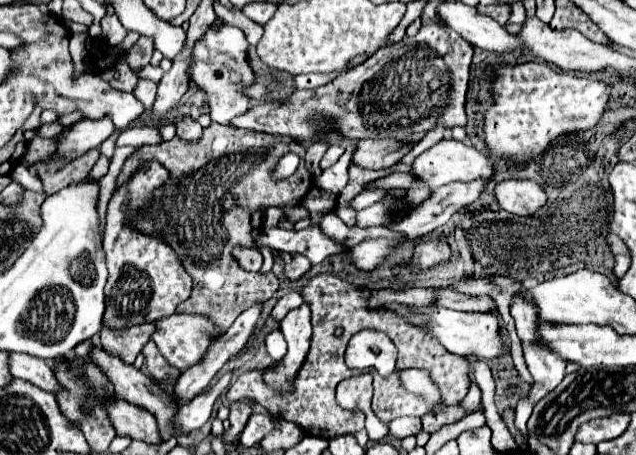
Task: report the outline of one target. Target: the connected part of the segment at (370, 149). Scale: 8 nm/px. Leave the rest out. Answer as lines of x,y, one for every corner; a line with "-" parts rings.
358,140
356,150
352,156
352,164
358,164
360,168
370,168
370,170
382,170
394,166
408,150
412,144
400,142
400,140

